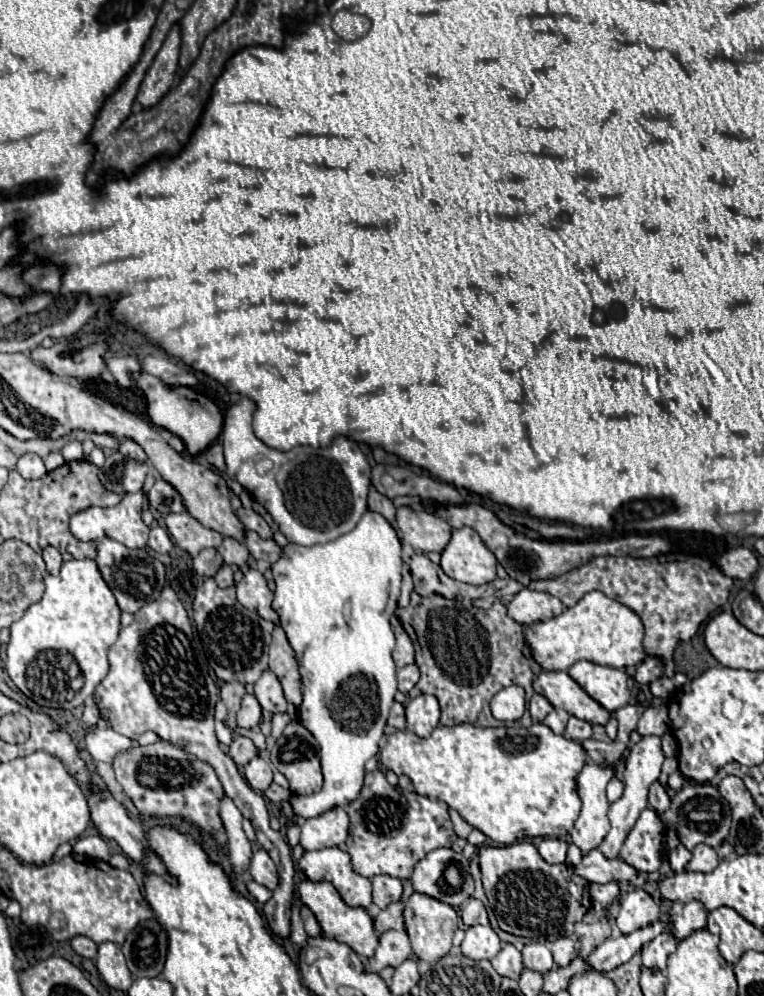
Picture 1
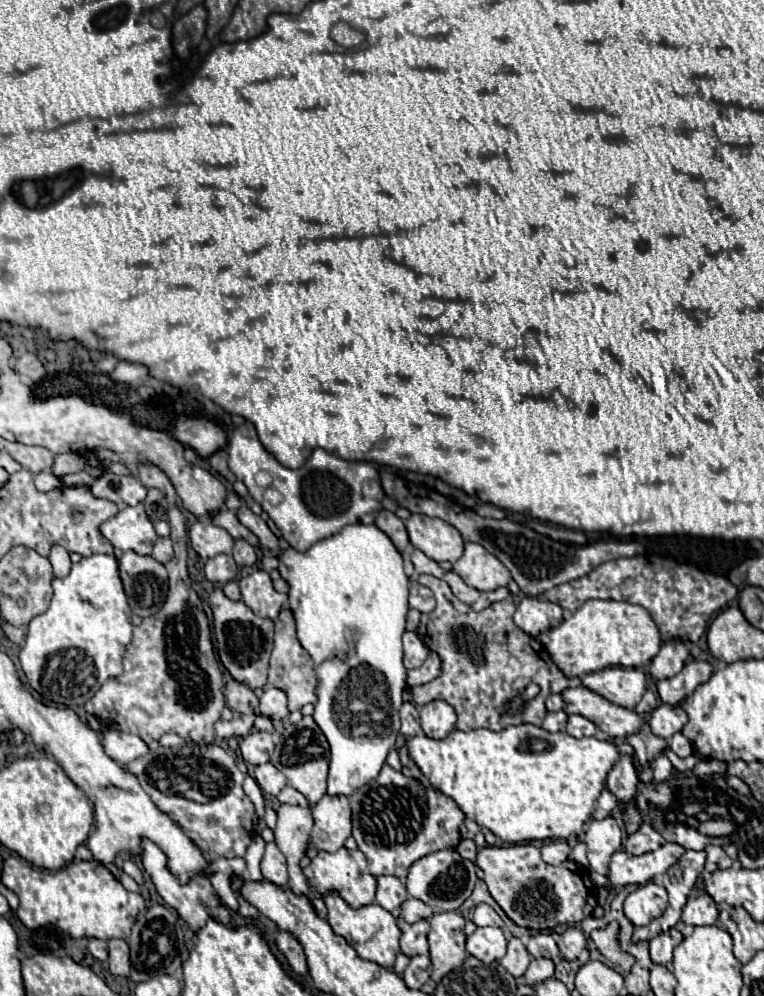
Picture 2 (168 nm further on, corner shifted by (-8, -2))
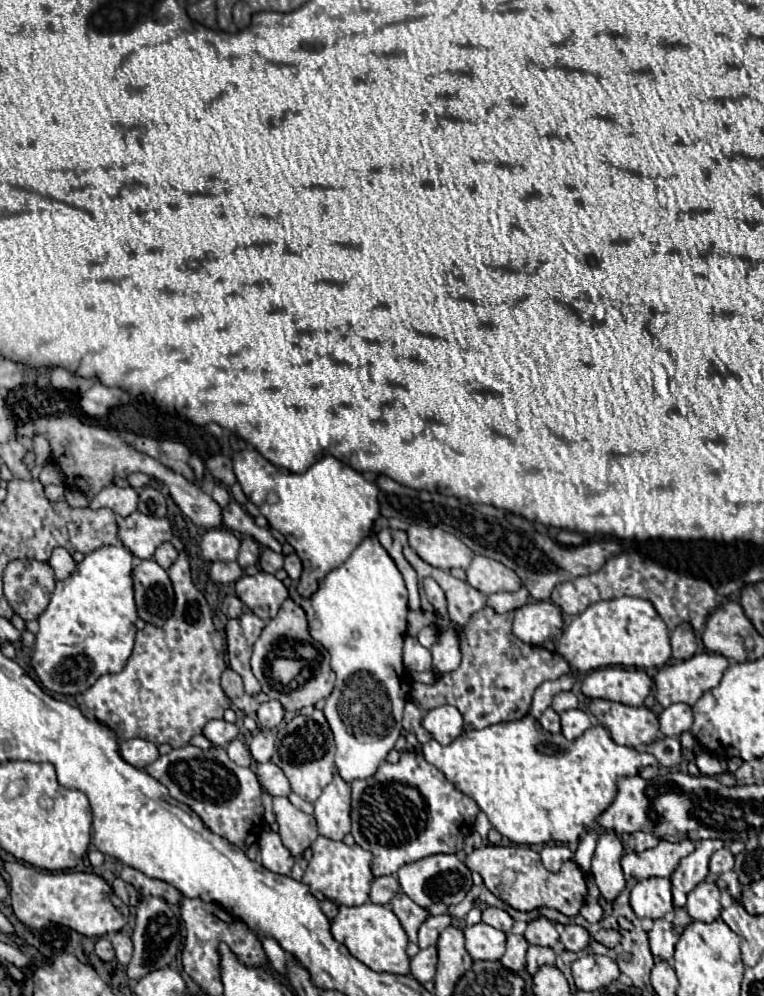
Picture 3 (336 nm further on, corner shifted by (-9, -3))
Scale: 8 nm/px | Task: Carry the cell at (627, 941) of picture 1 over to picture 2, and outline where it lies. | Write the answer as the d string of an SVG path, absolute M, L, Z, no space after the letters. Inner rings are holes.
M686 851L664 875L662 875L662 885L668 891L668 909L664 911L662 917L654 919L650 925L634 929L632 943L640 941L650 941L656 935L672 929L680 921L680 913L686 905L686 897L692 891L700 871L704 869L704 851Z

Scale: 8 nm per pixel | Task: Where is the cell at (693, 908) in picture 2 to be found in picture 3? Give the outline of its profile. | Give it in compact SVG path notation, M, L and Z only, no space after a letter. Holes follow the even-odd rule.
M705 880L697 884L687 896L687 910L693 920L701 920L701 922L717 920L721 914L717 884L713 880Z

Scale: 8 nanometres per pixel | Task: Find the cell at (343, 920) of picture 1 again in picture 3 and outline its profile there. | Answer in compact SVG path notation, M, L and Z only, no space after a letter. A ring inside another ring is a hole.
M365 902L361 906L341 906L339 914L331 924L333 938L349 948L349 952L367 964L375 972L389 972L389 974L409 974L409 956L407 944L409 938L399 922L399 918L387 908L373 902Z

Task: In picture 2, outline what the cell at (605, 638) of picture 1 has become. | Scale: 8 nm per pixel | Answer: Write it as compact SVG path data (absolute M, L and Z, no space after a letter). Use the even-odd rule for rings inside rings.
M612 599L586 601L574 615L566 617L558 627L554 627L550 631L542 631L538 635L538 641L544 643L552 661L558 665L558 669L566 677L582 677L584 673L600 671L606 667L644 667L648 661L652 661L656 657L656 653L660 651L660 645L662 645L658 627L646 609L642 609L640 605L632 605L626 601L612 601Z

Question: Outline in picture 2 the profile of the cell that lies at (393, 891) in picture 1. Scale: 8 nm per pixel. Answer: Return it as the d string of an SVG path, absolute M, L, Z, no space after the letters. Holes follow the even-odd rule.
M378 877L378 891L376 903L382 905L386 911L394 911L408 899L406 885L398 877Z

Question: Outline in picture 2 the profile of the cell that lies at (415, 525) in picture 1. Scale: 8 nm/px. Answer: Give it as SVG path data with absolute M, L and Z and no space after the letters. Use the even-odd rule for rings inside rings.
M414 513L406 519L406 529L412 545L438 563L454 563L464 551L464 539L458 529L442 519Z

